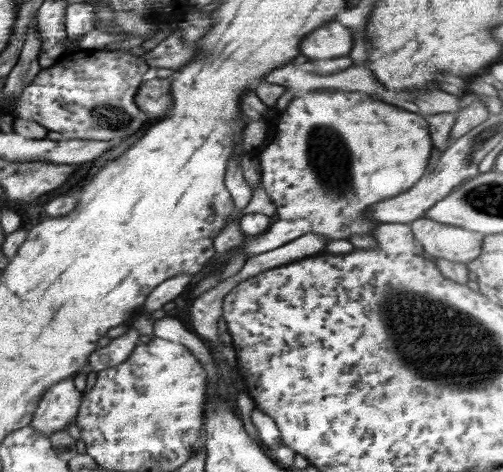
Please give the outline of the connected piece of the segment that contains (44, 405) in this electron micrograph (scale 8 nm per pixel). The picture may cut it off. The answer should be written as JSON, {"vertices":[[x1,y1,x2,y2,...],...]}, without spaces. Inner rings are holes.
{"vertices":[[72,379,60,381,60,385,56,385,56,389,52,389,44,401,40,401,30,427,50,437,55,431,75,425,76,417,81,411,79,405,82,398,83,393,76,390]]}

